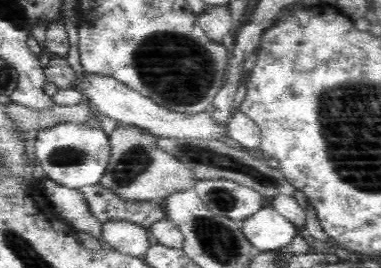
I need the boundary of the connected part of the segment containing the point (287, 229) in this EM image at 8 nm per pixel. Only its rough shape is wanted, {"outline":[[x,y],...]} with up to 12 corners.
{"outline":[[268,204],[242,223],[261,252],[289,248],[299,226]]}

